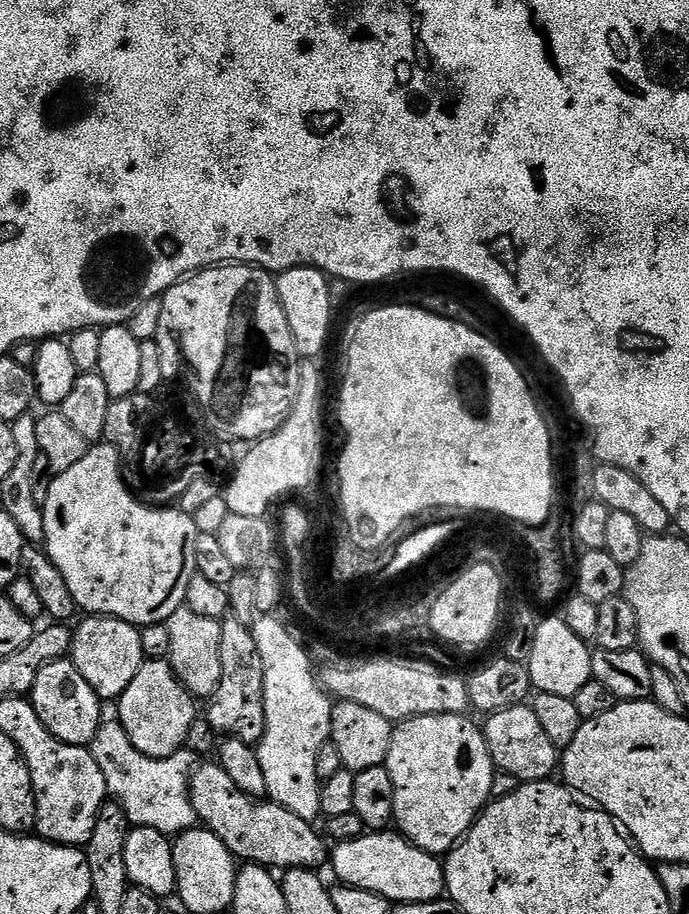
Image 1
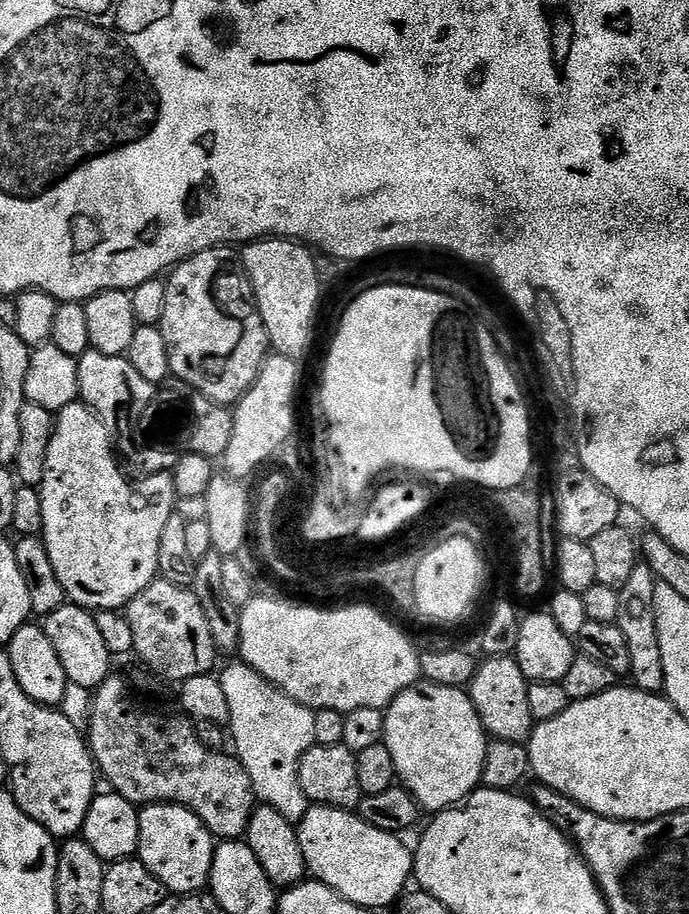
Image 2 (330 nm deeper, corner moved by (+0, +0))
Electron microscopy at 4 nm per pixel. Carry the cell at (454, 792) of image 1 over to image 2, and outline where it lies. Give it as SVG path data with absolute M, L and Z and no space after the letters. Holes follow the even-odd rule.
M427 682L407 688L384 712L382 743L394 757L399 783L425 813L455 808L481 787L490 740L467 691Z

